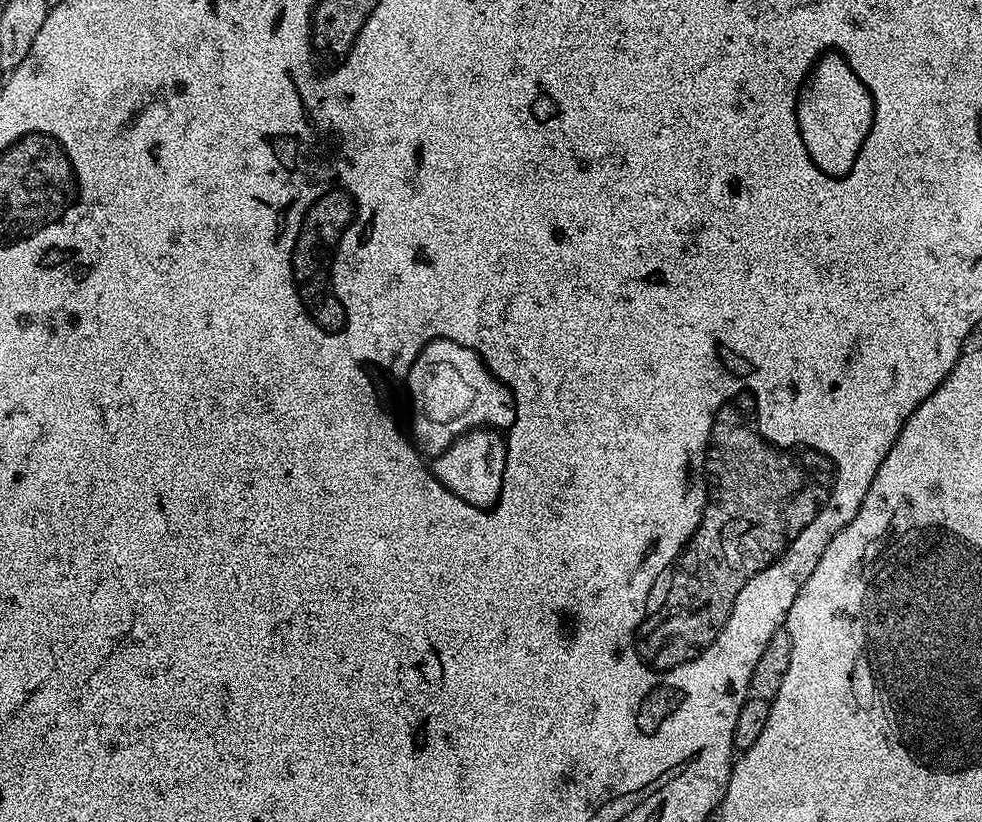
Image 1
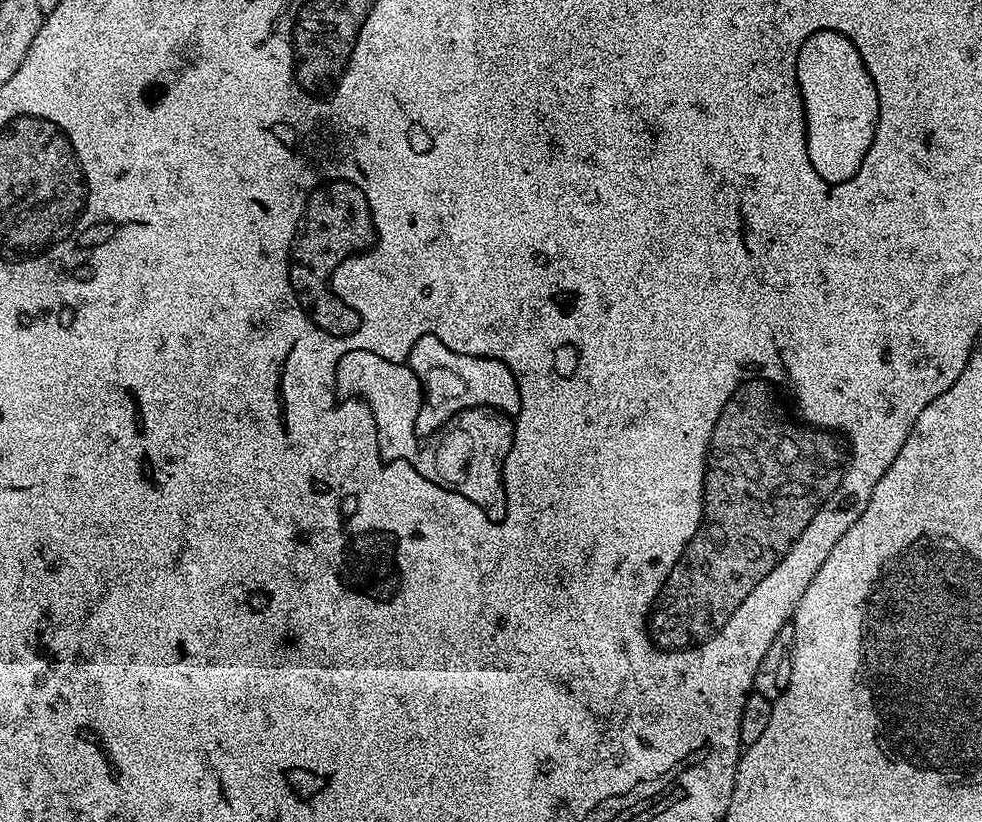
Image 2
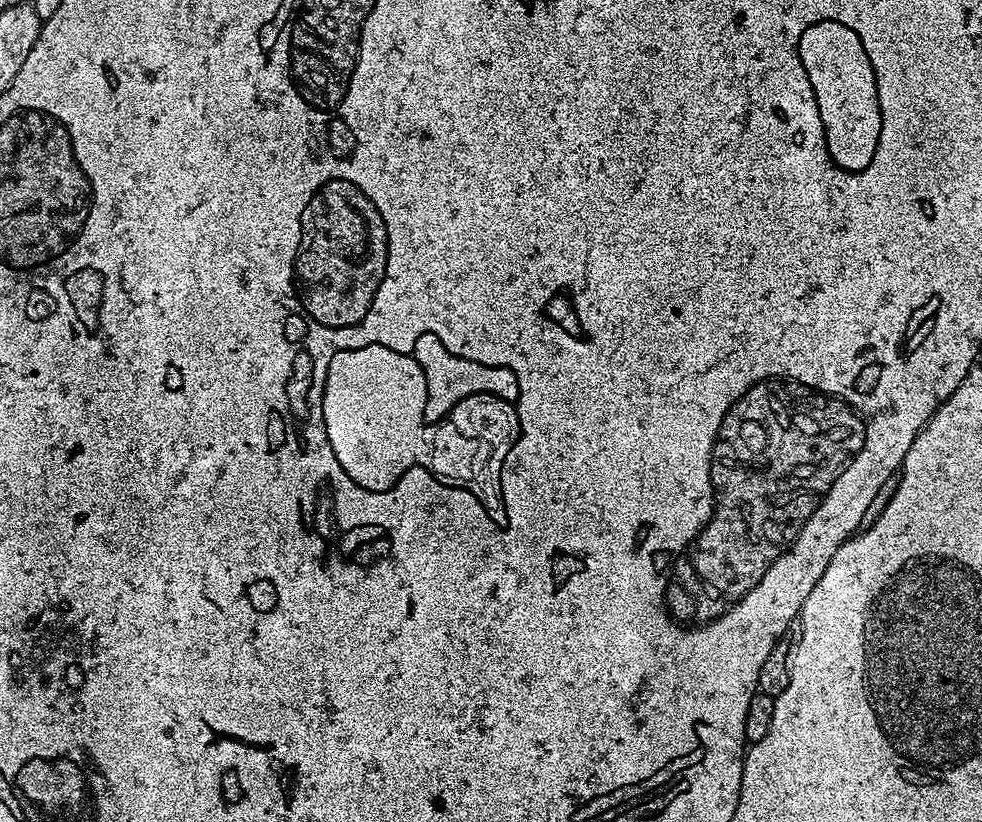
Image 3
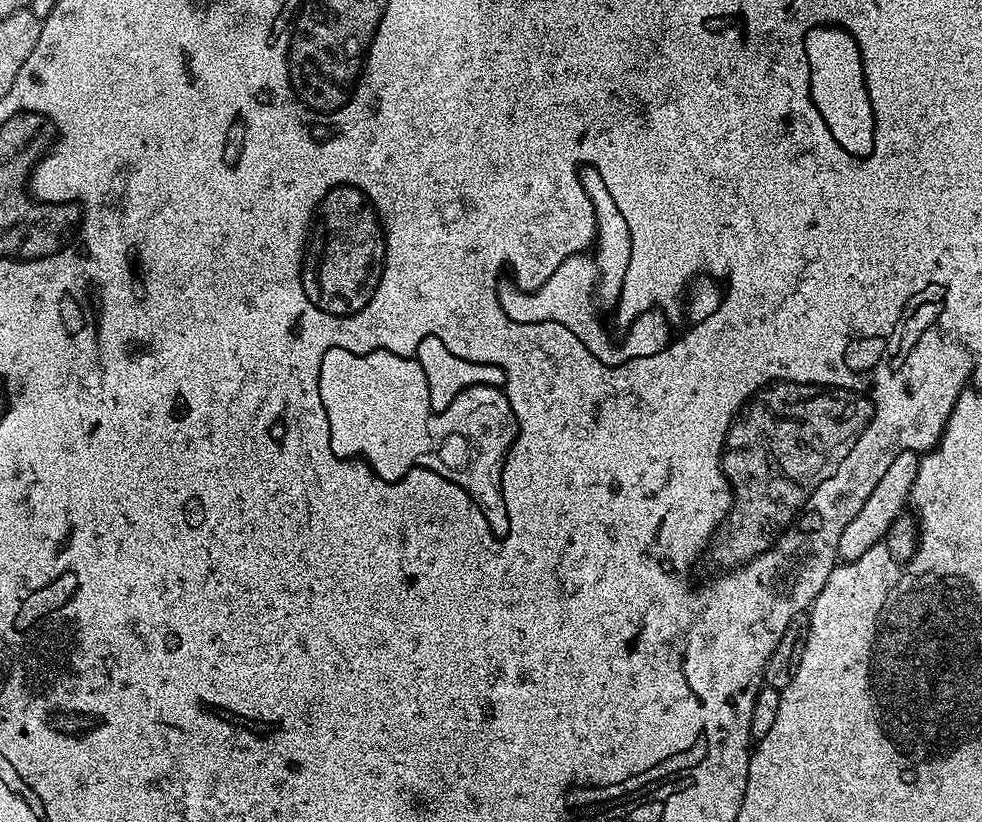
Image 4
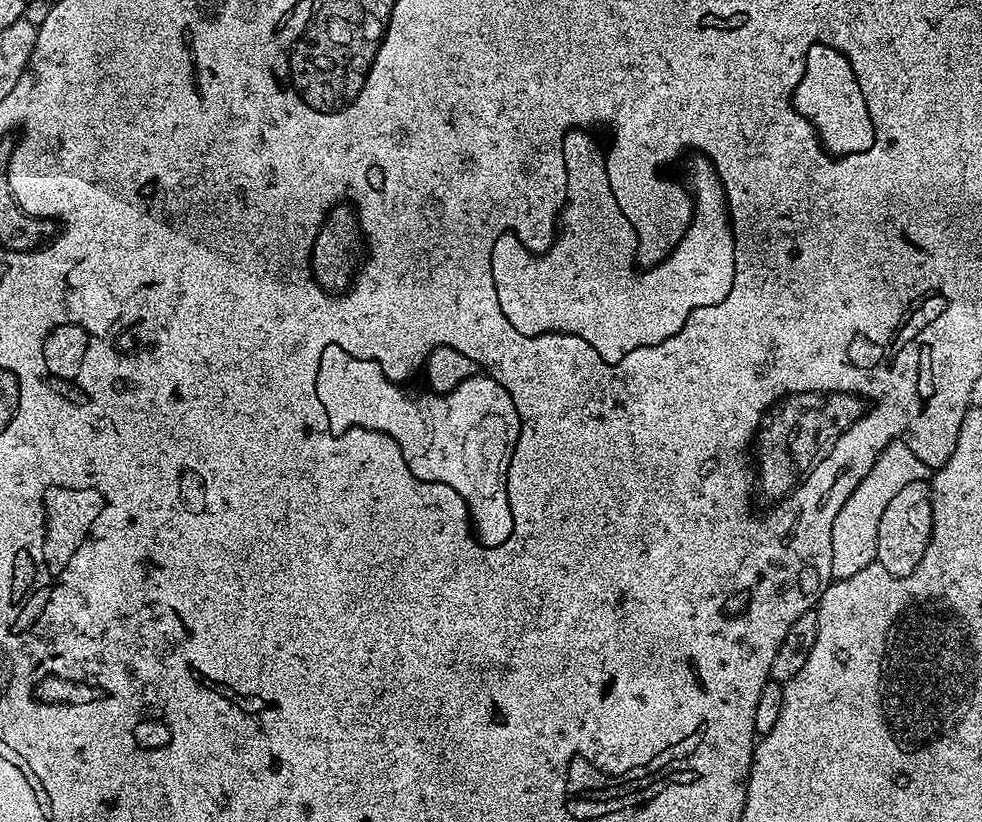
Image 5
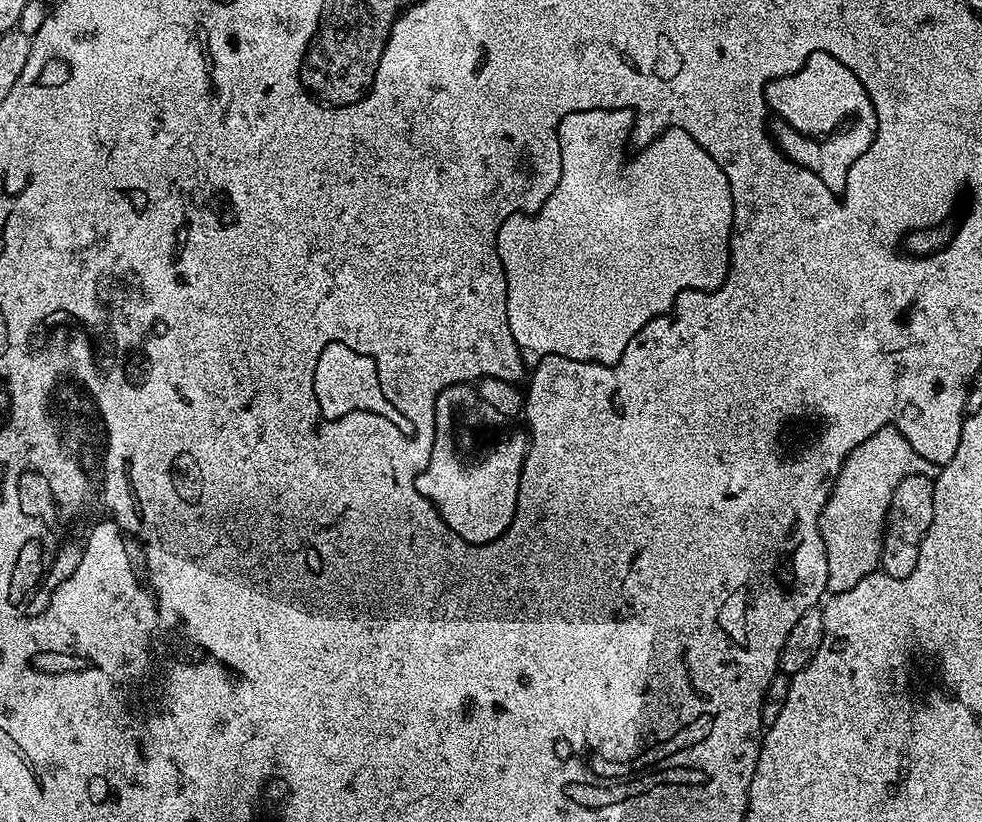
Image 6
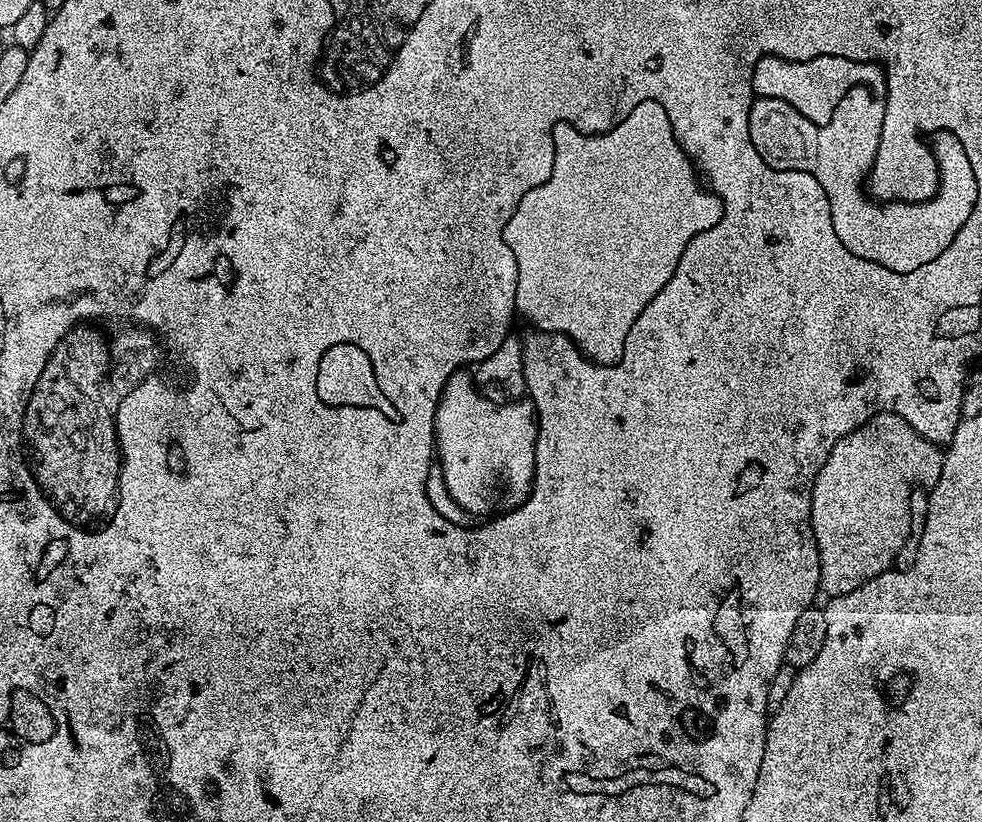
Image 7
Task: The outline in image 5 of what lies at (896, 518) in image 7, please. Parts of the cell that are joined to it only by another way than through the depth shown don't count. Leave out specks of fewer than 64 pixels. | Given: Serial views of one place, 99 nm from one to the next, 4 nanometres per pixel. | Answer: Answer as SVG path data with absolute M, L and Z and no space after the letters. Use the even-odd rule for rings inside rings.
M894 440L878 454L874 466L860 482L838 516L830 530L830 550L832 551L832 575L835 579L845 580L858 574L858 570L866 570L876 559L876 539L878 538L878 522L882 512L890 503L890 498L897 494L902 486L907 486L915 480L927 481L930 469L924 465L900 440Z

